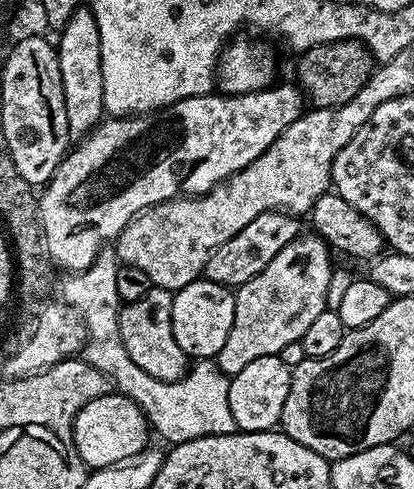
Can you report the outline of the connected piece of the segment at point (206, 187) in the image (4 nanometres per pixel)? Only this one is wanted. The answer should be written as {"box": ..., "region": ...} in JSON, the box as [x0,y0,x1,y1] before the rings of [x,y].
{"box":[39,82,307,273],"region":[[[296,82],[279,83],[264,87],[262,91],[252,91],[242,95],[227,95],[224,93],[196,95],[195,97],[180,99],[177,103],[171,104],[170,107],[162,107],[160,111],[146,111],[140,115],[102,118],[101,122],[66,154],[65,160],[59,165],[59,169],[55,169],[52,179],[49,180],[47,186],[39,195],[41,235],[45,238],[45,251],[49,254],[49,259],[52,261],[54,268],[61,270],[62,267],[62,272],[65,273],[87,270],[93,264],[99,252],[116,241],[119,233],[123,233],[123,229],[139,212],[146,211],[147,208],[159,205],[168,199],[178,198],[178,196],[206,195],[215,185],[219,185],[225,179],[230,179],[232,175],[239,173],[247,165],[251,165],[251,161],[255,161],[255,157],[263,154],[307,110],[307,96]]]}

